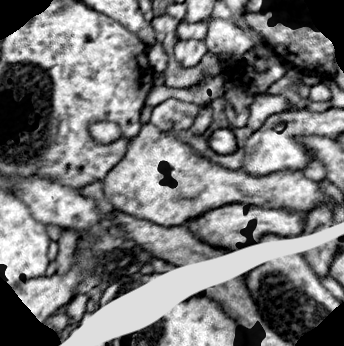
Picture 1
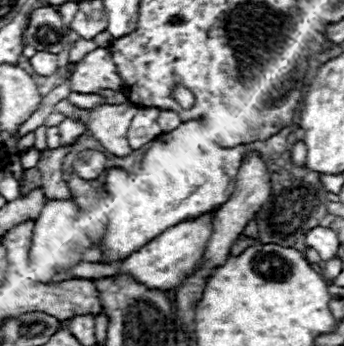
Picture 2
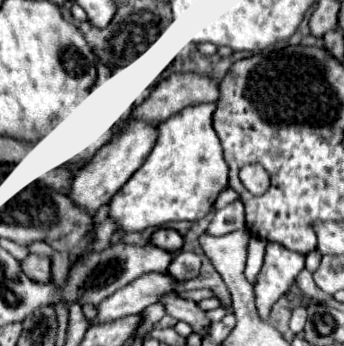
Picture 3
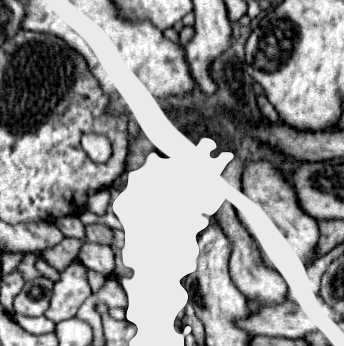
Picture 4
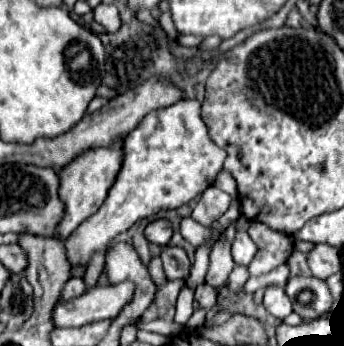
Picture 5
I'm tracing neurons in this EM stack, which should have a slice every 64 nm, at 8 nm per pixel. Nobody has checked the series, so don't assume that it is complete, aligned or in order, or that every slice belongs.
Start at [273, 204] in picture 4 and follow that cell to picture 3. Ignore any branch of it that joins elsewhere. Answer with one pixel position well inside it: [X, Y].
[96, 181]

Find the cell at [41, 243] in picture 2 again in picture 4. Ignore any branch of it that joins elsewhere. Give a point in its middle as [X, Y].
[289, 321]

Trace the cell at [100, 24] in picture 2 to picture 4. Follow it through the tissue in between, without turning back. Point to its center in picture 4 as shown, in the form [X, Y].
[10, 284]

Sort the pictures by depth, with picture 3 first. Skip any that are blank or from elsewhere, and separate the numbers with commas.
3, 2, 5, 1, 4

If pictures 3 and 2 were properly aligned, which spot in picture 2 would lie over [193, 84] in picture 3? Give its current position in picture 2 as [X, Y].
[265, 164]

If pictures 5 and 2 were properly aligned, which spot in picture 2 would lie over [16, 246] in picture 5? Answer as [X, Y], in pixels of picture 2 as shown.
[95, 334]

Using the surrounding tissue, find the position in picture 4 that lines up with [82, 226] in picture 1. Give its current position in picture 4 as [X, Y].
[179, 60]

